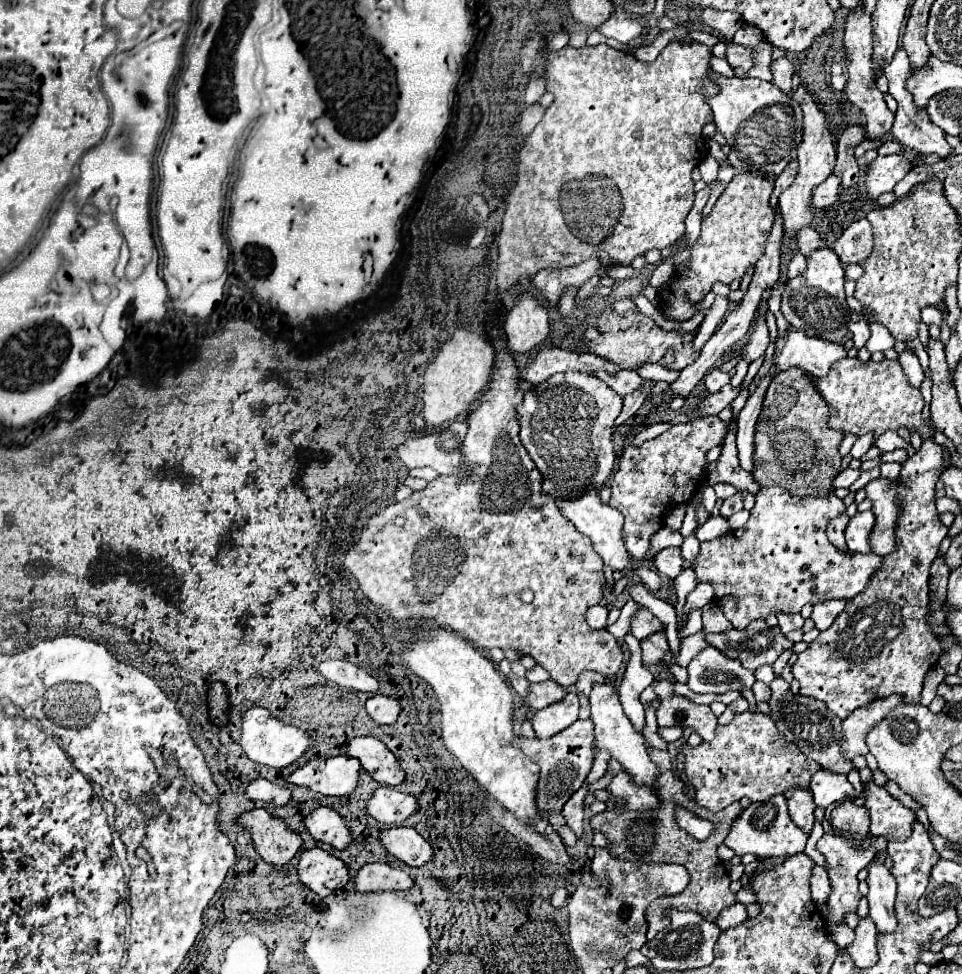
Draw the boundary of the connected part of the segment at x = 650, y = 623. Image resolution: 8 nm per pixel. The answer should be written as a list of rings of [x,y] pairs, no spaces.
[[[641,607],[637,613],[633,613],[633,617],[631,617],[631,635],[635,639],[645,639],[647,635],[651,635],[659,629],[663,629],[663,625],[649,609]]]

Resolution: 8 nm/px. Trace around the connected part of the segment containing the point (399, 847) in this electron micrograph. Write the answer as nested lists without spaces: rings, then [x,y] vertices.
[[[391,827],[379,833],[381,845],[399,861],[411,867],[421,867],[433,859],[431,845],[411,827]]]

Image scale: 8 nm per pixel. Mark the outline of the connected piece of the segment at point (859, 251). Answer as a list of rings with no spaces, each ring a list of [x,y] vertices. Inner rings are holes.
[[[859,219],[843,231],[843,235],[833,243],[831,249],[837,253],[843,265],[849,265],[867,259],[867,255],[871,255],[871,247],[873,247],[871,225],[867,223],[867,219]]]

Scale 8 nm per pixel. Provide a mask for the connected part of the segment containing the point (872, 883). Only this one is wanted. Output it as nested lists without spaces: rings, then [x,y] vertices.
[[[873,859],[867,867],[867,885],[869,885],[869,917],[875,921],[881,933],[895,931],[895,877],[891,871],[877,859]]]

